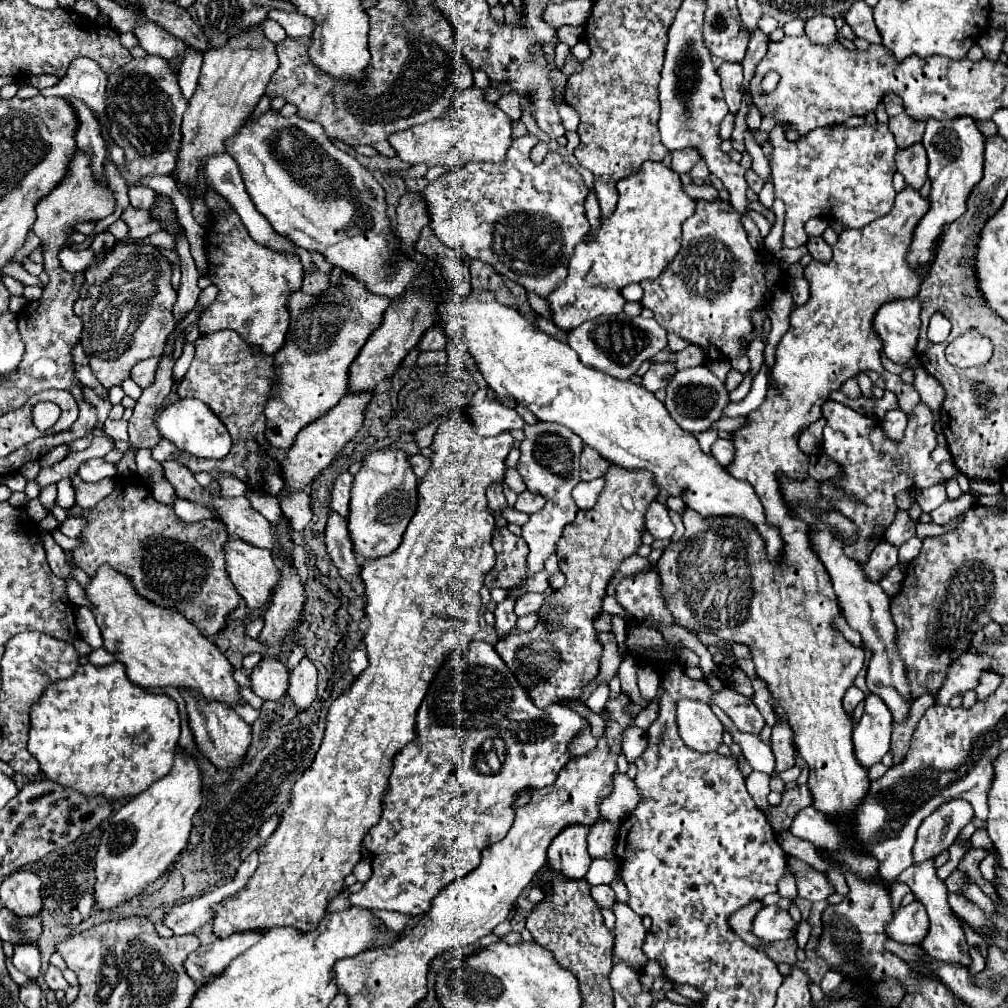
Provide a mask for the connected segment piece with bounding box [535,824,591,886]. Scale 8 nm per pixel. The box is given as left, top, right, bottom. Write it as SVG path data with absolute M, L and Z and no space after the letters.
M577 824L565 828L565 832L561 832L561 836L557 836L557 840L549 846L549 870L541 872L535 884L543 886L555 872L563 872L567 878L583 878L591 866L587 834L589 828L577 828Z

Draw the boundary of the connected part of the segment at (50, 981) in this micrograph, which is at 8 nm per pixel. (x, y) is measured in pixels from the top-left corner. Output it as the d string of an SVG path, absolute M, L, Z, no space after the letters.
M49 966L49 970L45 972L45 982L51 990L67 990L69 988L69 984L65 982L61 970L57 970L55 966Z

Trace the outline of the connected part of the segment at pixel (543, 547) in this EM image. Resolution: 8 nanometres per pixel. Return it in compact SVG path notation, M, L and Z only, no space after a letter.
M537 422L533 426L525 426L525 440L521 442L521 458L517 464L519 474L523 476L527 490L541 494L543 498L547 498L549 506L543 506L541 512L533 514L529 518L529 522L523 526L523 538L529 546L529 556L527 556L527 576L521 582L521 586L513 588L513 596L507 596L503 602L497 604L495 610L495 630L499 634L499 638L507 636L513 628L515 628L515 620L517 616L513 614L513 604L517 604L517 598L521 594L525 594L523 586L527 582L527 578L535 576L537 572L545 570L545 560L557 552L557 540L561 538L563 528L575 518L577 514L577 504L573 504L573 488L581 482L581 470L579 470L579 454L583 448L583 440L573 434L569 428L561 426L561 424L551 424L551 422Z

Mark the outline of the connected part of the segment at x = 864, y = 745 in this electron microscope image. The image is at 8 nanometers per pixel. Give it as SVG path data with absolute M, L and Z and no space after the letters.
M867 694L863 718L853 728L855 756L865 768L871 768L873 764L881 762L885 752L889 750L891 726L893 716L885 702L879 696Z

